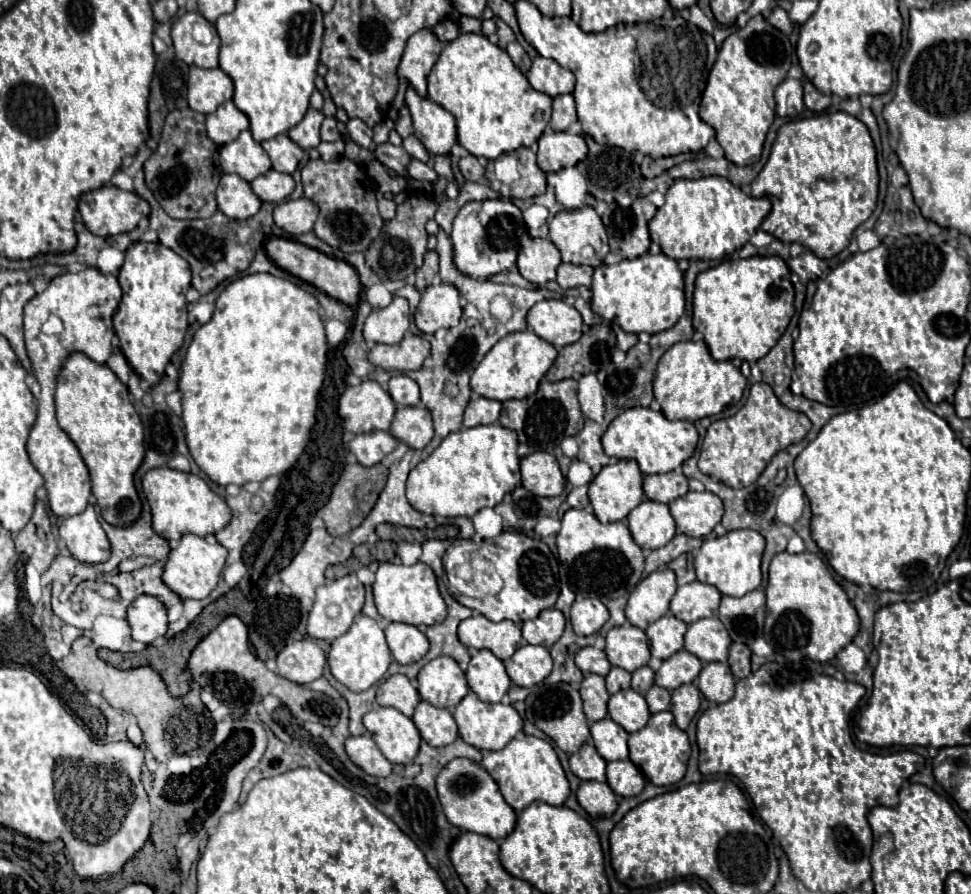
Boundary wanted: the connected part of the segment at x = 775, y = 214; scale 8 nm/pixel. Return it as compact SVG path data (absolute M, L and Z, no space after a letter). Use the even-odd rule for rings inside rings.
M844 111L784 123L772 145L768 163L752 181L752 197L768 197L774 205L760 225L762 231L784 243L800 243L816 257L836 257L848 247L854 229L862 225L876 207L878 167L866 125ZM820 181L836 185L822 185L820 189ZM826 203L838 203L838 215L826 215L826 209L822 209Z

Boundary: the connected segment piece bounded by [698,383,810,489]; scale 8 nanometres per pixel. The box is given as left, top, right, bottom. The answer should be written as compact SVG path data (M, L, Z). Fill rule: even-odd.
M754 383L746 405L728 419L718 419L708 427L704 447L700 449L698 469L704 475L718 477L724 485L742 489L752 485L768 461L782 449L804 439L810 431L810 419L804 413L784 407L766 383Z

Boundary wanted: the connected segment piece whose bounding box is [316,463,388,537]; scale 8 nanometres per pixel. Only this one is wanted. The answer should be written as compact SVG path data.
M358 463L346 465L340 479L336 481L336 485L332 489L328 503L322 509L318 509L318 513L316 513L326 523L328 533L334 537L342 537L352 531L352 523L362 523L368 517L368 513L372 511L372 507L376 505L378 495L382 493L382 489L386 485L386 479L388 479L388 469L384 465L374 465L374 467L362 467Z

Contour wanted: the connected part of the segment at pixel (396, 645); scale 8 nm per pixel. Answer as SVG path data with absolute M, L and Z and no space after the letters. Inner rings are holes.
M388 623L384 633L386 633L390 653L400 665L416 663L428 651L428 639L424 639L424 633L418 631L414 625Z

